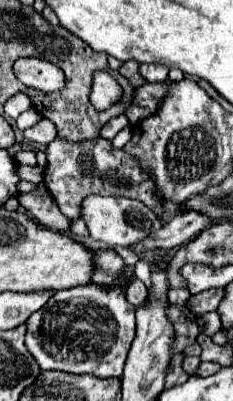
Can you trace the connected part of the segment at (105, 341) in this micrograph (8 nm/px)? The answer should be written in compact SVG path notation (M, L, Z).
M83 285L83 287L73 287L69 291L57 291L51 301L37 313L33 313L27 319L27 339L25 345L31 351L31 355L39 361L41 371L57 369L65 373L75 373L75 375L95 375L95 377L121 377L123 375L123 365L129 353L129 347L135 339L135 307L125 299L123 289L111 289L111 293L103 293L103 287Z

